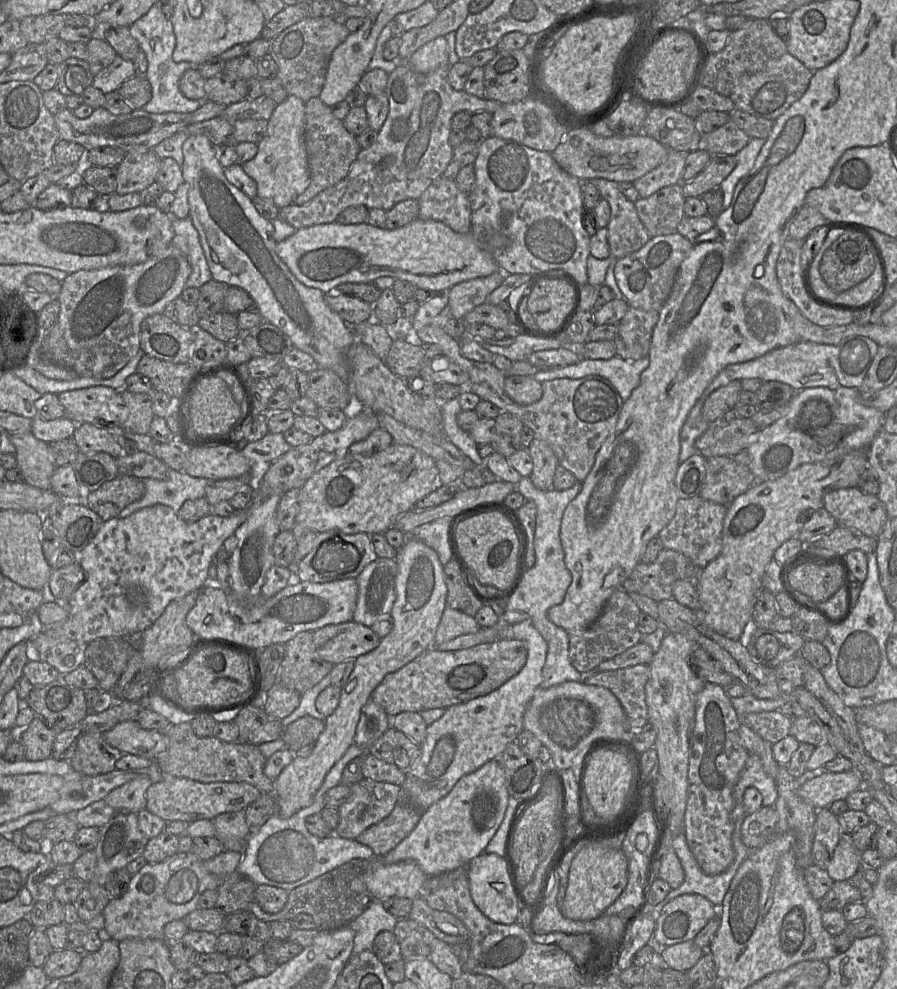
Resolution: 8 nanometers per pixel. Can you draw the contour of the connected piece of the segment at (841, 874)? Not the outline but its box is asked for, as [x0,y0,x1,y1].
[826,838,860,881]

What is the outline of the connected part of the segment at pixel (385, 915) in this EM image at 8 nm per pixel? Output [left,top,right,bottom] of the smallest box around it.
[349,900,398,955]

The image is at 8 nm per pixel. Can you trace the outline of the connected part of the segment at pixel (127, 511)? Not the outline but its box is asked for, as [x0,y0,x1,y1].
[118,467,213,518]

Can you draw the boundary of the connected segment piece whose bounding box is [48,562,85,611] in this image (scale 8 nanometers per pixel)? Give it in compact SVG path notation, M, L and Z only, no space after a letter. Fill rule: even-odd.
M79 562L52 569L49 587L56 598L56 603L68 611L68 600L84 581L85 574Z

